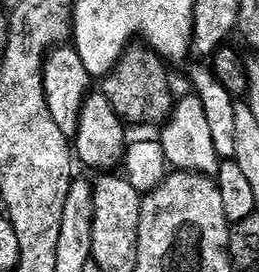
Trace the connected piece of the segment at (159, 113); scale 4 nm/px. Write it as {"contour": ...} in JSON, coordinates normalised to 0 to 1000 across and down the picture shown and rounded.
{"contour":[[[510,158],[409,283],[394,287],[390,335],[405,364],[452,408],[452,423],[494,463],[602,460],[625,463],[676,397],[680,360],[660,357],[660,298],[645,287],[633,213],[575,165]]]}

